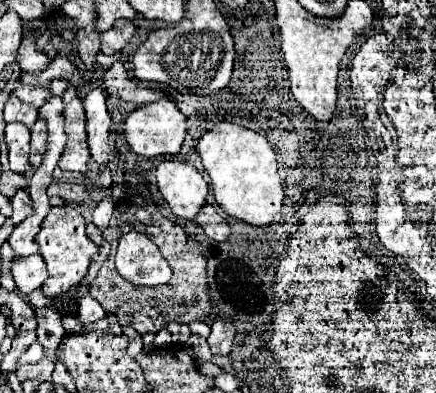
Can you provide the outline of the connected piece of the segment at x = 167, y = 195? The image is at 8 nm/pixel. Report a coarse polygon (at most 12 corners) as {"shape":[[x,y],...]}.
{"shape":[[162,160],[156,182],[178,218],[206,204],[208,184],[190,164]]}

